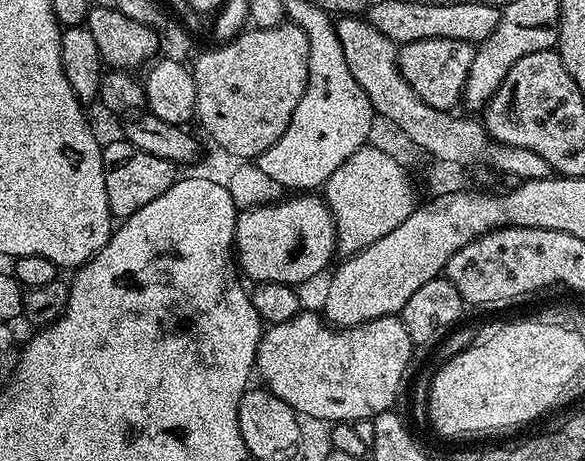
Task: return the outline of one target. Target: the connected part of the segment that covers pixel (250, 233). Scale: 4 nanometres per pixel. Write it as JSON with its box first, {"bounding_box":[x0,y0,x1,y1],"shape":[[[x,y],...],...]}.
{"bounding_box":[234,192,337,287],"shape":[[[296,192],[264,206],[241,209],[236,215],[234,258],[242,274],[244,269],[243,277],[252,278],[253,283],[277,282],[303,287],[303,282],[318,277],[324,269],[327,271],[337,254],[336,225],[319,193]]]}

